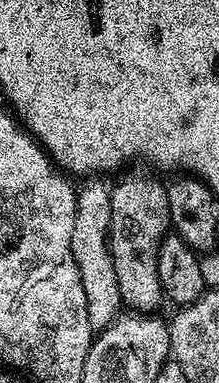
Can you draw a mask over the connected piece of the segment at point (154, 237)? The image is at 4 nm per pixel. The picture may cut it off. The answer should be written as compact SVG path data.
M152 172L129 173L126 177L118 176L117 182L112 182L111 195L111 227L109 228L109 250L111 259L115 263L115 279L119 279L119 291L122 302L133 311L153 311L157 304L162 304L163 294L159 281L159 267L157 266L157 252L161 246L162 237L170 232L168 209L168 191L166 182L161 182Z

